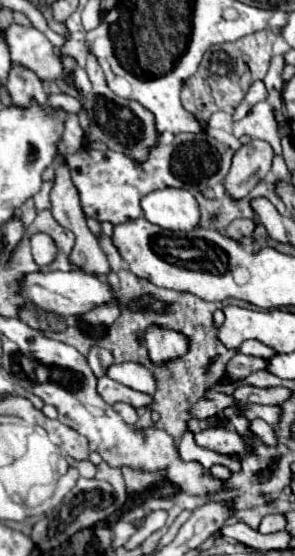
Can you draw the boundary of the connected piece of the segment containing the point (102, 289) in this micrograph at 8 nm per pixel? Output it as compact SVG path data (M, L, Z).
M71 270L71 272L31 272L25 274L21 280L21 296L25 296L35 308L41 312L53 312L63 318L85 314L95 306L101 306L105 302L113 300L113 290L107 286L105 280L99 280L91 274L85 274L81 270Z

